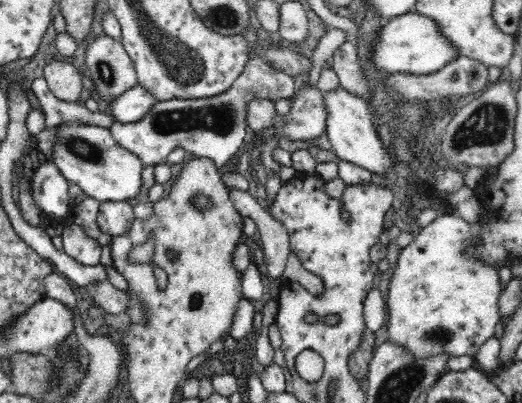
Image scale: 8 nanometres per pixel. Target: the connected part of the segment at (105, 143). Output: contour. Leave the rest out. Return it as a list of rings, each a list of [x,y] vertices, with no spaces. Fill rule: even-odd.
[[[100,126],[54,127],[56,138],[52,148],[52,163],[56,165],[69,184],[79,186],[85,196],[96,198],[102,204],[106,201],[127,201],[140,193],[145,200],[148,189],[141,181],[144,165],[136,155],[122,148],[112,137],[110,130]]]

